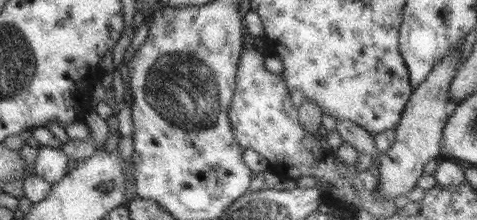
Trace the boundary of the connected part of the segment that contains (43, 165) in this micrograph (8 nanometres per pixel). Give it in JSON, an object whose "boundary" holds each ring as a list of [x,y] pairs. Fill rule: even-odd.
{"boundary":[[[39,144],[34,165],[35,176],[41,177],[53,185],[65,178],[68,172],[67,167],[69,167],[69,157],[61,148]]]}

